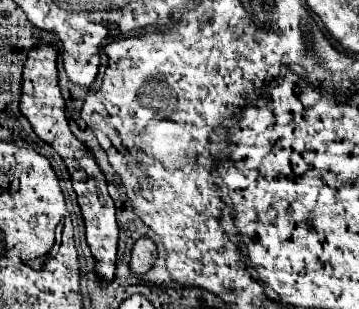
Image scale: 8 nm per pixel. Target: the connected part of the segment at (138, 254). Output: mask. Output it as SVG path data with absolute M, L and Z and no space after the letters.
M141 237L133 245L133 255L131 255L131 271L137 275L147 273L157 259L157 245L149 237Z

